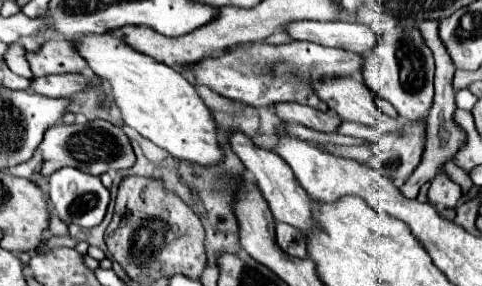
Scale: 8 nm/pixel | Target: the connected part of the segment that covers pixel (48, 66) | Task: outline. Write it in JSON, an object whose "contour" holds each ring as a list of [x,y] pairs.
{"contour":[[[67,39],[45,41],[39,51],[25,51],[35,77],[51,73],[83,73],[87,61],[75,51],[75,43]]]}

